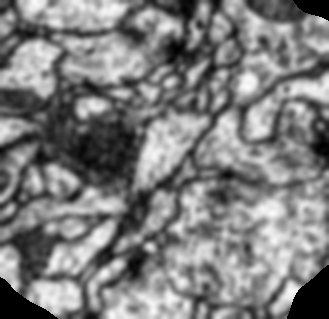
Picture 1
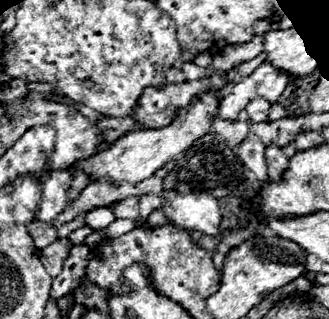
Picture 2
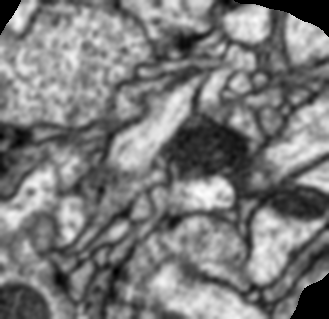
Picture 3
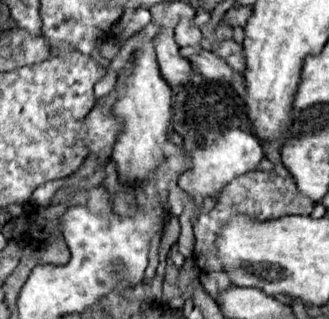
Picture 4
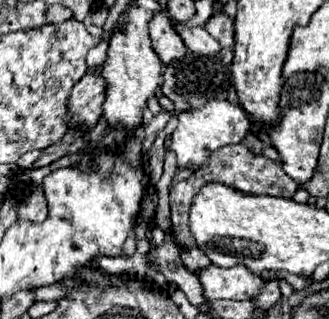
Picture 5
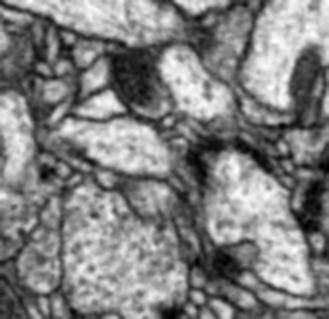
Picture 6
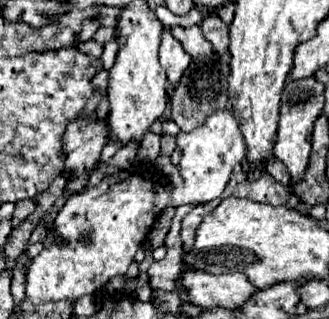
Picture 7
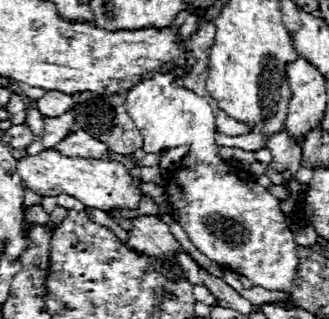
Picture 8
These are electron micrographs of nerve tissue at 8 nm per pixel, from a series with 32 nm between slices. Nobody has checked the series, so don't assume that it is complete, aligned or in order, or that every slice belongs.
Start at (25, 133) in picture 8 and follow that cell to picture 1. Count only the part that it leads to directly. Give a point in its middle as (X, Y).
(74, 226)

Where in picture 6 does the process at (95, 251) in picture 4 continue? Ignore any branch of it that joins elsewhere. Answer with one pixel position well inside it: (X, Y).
(245, 203)

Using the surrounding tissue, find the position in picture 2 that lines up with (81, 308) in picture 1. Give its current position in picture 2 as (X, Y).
(276, 30)

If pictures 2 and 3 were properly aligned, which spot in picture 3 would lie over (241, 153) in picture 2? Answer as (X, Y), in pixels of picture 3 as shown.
(233, 127)

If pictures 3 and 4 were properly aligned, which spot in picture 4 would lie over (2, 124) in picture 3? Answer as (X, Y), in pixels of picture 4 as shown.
(4, 208)

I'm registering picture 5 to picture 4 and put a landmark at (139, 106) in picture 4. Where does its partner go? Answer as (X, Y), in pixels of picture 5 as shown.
(130, 70)

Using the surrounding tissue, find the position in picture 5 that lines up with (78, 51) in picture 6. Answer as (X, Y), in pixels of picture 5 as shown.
(218, 20)

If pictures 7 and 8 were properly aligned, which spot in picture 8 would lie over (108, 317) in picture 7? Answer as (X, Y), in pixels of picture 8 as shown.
(318, 218)

